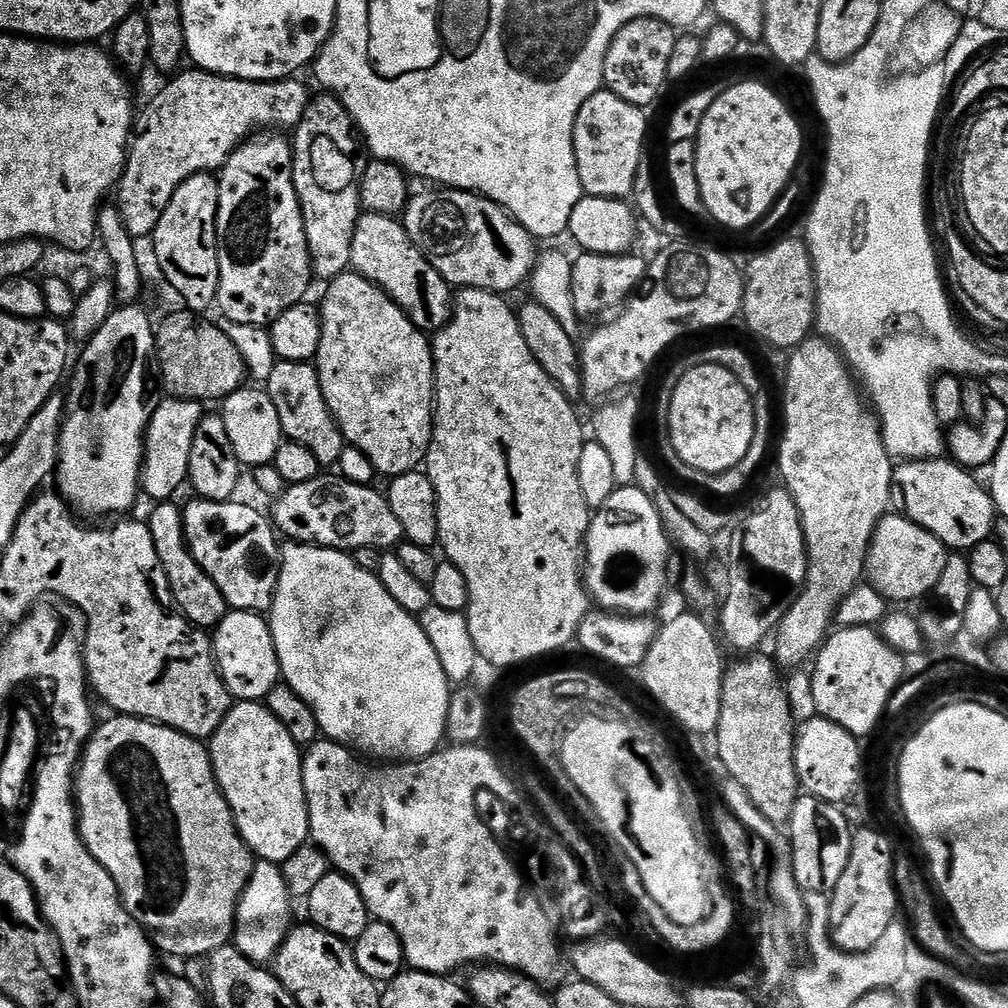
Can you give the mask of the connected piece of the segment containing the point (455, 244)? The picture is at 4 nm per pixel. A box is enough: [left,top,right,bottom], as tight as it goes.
[402,190,538,294]

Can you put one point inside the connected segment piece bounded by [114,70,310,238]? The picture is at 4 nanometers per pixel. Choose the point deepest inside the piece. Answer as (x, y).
(199, 119)

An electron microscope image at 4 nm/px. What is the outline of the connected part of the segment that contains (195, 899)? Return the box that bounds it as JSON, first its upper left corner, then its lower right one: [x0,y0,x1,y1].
[74,714,254,958]

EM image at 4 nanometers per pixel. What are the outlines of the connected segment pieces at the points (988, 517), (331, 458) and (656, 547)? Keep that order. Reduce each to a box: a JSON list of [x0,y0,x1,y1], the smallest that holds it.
[[892,458,998,550],[266,360,346,466],[582,485,670,616]]

